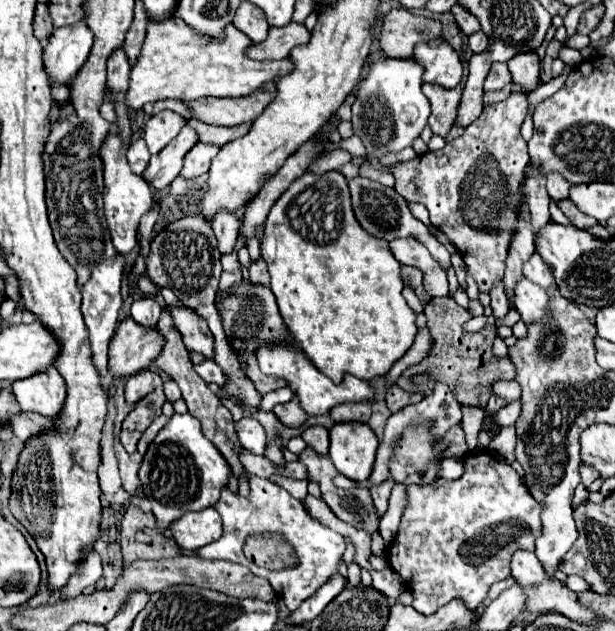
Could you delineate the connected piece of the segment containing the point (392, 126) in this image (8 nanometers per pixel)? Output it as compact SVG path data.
M415 57L409 59L379 59L371 63L367 77L359 83L359 89L355 93L355 103L353 103L353 131L357 137L361 137L363 145L367 147L367 153L371 157L381 157L389 151L401 151L409 145L413 145L413 139L419 137L421 129L425 127L429 119L429 101L421 93L421 75L423 67L415 61Z

